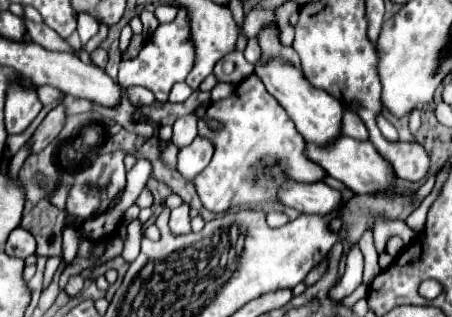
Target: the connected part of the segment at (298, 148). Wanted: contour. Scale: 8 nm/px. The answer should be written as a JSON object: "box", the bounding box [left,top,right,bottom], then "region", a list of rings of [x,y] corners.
{"box":[194,73,328,213],"region":[[[256,73],[238,83],[230,97],[212,103],[206,117],[224,123],[222,131],[212,131],[206,119],[198,121],[198,135],[214,145],[210,165],[194,177],[196,193],[208,211],[224,213],[238,205],[280,203],[278,193],[288,181],[318,183],[328,177],[328,173],[306,155],[304,137]]]}

